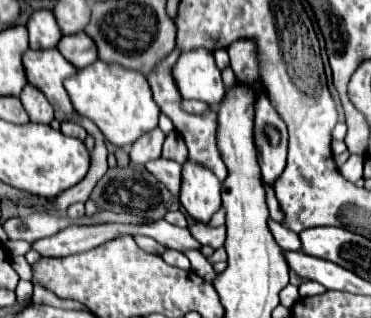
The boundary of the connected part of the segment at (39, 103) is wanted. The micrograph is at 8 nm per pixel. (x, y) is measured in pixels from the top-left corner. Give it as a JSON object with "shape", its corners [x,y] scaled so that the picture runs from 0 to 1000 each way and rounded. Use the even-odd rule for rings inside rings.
{"shape":[[[73,267],[73,274],[62,274],[51,311],[57,311],[67,349],[78,355],[84,387],[132,393],[143,381],[143,336],[137,336],[137,324],[121,311],[121,299],[105,280]]]}

